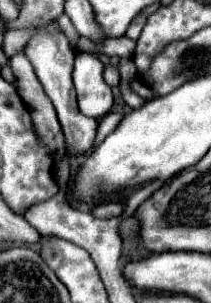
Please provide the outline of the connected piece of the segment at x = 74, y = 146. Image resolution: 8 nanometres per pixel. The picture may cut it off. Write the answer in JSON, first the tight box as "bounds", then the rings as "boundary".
{"bounds":[26,21,98,157],"boundary":[[[52,21],[46,27],[36,27],[36,33],[32,35],[32,39],[30,39],[28,47],[26,47],[26,57],[30,59],[30,63],[32,63],[34,71],[36,71],[36,77],[44,87],[44,93],[54,103],[54,109],[58,113],[58,121],[60,121],[64,137],[66,137],[66,147],[68,147],[70,157],[80,157],[82,153],[90,151],[92,145],[94,145],[98,121],[88,119],[78,111],[76,91],[74,91],[74,85],[72,85],[72,63],[74,63],[76,53],[70,47],[66,35],[56,25],[56,21]]]}

